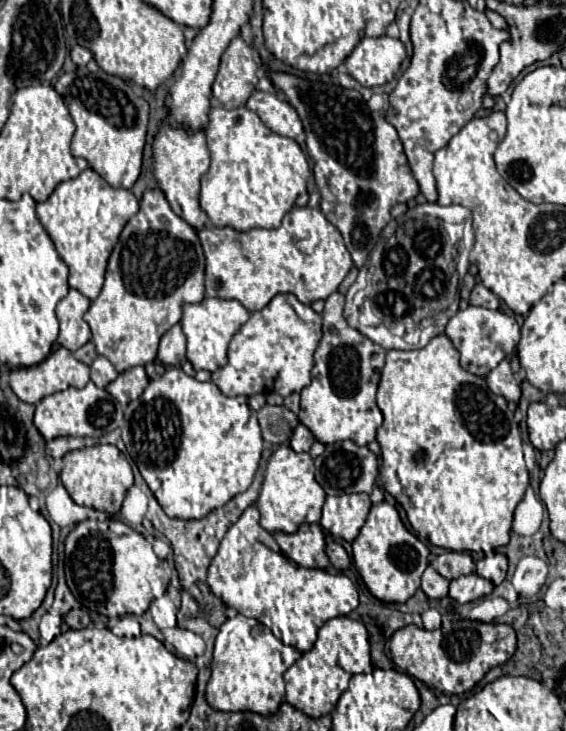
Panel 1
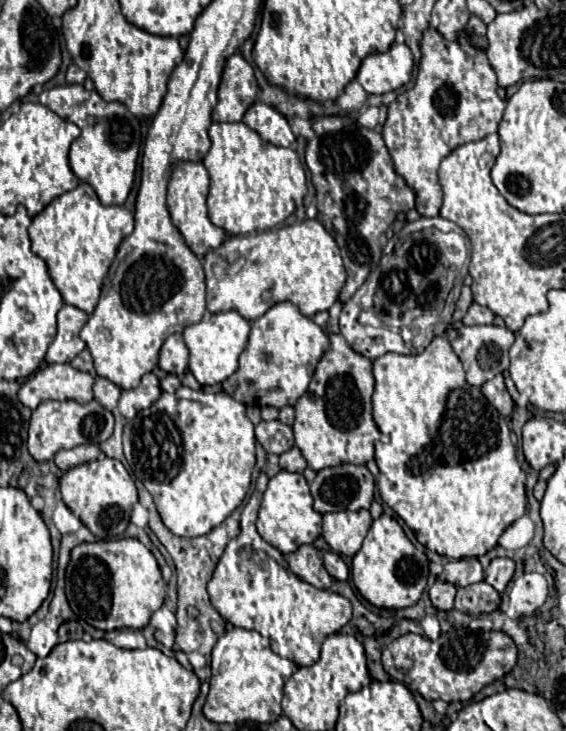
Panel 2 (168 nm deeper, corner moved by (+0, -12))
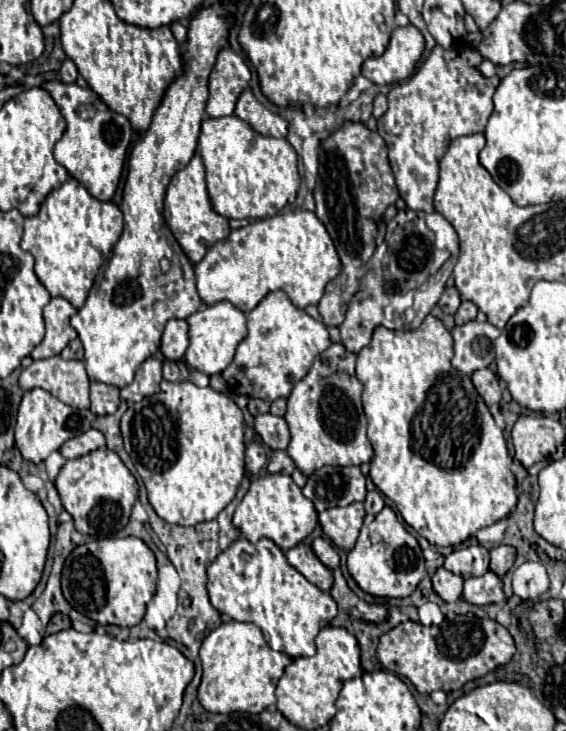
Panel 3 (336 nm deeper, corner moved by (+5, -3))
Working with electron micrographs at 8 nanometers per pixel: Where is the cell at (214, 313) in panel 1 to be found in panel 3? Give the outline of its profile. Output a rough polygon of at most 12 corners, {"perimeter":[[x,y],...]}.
{"perimeter":[[220,301],[186,321],[186,363],[222,373],[246,337],[246,315]]}

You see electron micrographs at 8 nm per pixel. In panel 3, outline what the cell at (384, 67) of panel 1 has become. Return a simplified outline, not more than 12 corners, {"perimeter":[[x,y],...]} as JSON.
{"perimeter":[[412,27],[392,31],[380,57],[362,65],[376,85],[412,75],[424,51],[422,33]]}

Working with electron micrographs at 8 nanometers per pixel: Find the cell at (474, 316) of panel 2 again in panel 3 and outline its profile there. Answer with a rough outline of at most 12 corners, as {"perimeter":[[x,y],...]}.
{"perimeter":[[462,301],[454,319],[456,325],[476,319],[478,307]]}

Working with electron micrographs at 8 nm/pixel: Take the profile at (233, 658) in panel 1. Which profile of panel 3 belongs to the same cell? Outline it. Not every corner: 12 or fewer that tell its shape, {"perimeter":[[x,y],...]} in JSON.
{"perimeter":[[254,623],[202,643],[198,701],[210,713],[276,703],[288,655]]}

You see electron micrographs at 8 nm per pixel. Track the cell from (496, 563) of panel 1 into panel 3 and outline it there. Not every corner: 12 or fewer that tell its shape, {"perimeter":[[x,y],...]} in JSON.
{"perimeter":[[498,545],[490,551],[490,569],[504,577],[514,565],[516,549]]}

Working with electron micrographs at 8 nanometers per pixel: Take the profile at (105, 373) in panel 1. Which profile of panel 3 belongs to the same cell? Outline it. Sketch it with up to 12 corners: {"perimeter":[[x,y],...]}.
{"perimeter":[[90,383],[90,409],[108,415],[118,409],[118,387]]}

